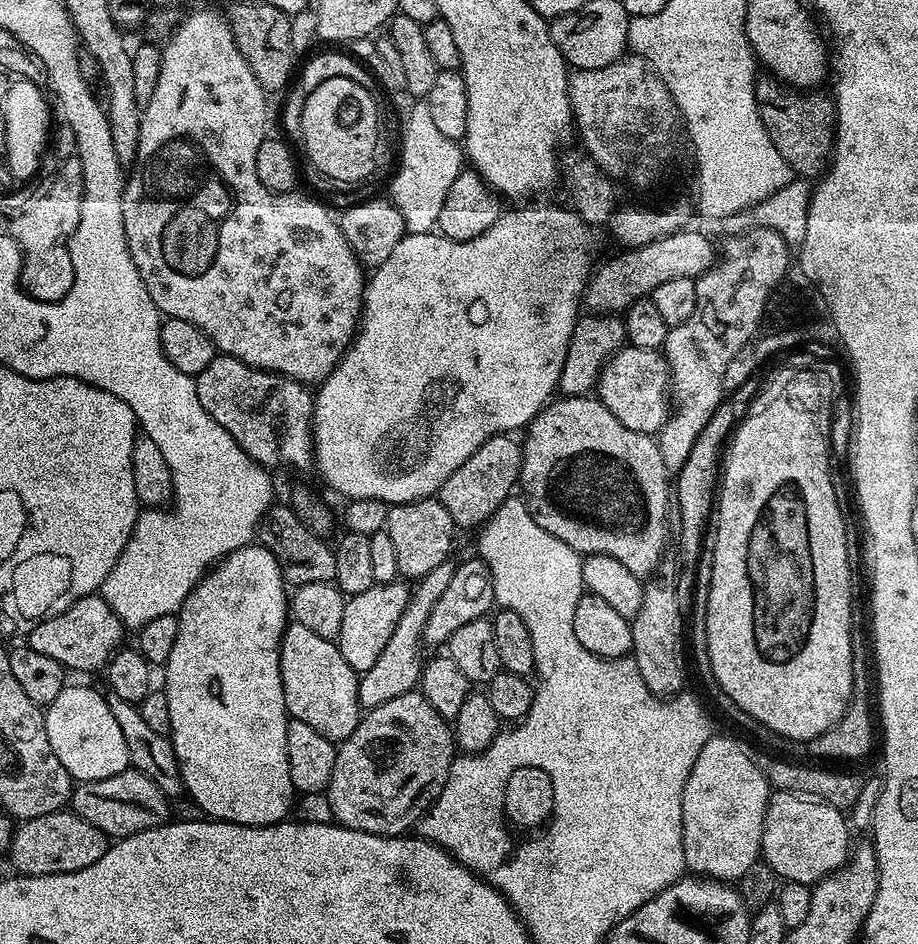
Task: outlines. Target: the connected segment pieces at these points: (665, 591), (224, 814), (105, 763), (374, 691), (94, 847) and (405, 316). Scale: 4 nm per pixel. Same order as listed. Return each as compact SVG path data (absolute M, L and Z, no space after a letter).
M656 574L644 584L642 606L636 616L631 617L632 651L638 670L642 674L642 682L655 696L671 698L681 691L684 684L684 660L686 664L686 617L676 597L676 586L671 579Z
M259 542L247 544L245 548L234 550L219 561L194 585L186 602L178 613L178 638L174 641L174 650L170 650L170 658L163 665L164 684L162 690L166 694L166 702L170 702L170 739L174 746L176 761L180 763L180 777L184 780L184 791L201 808L205 817L213 820L228 820L232 824L245 824L261 828L267 824L279 824L285 819L287 812L294 808L294 789L290 778L290 762L286 758L286 726L290 719L288 707L284 701L284 687L280 673L280 643L284 630L290 623L290 592L286 587L284 570L277 553L271 547L263 548Z
M69 683L62 690L62 694L58 694L58 698L54 698L54 702L47 705L44 721L50 746L54 746L58 762L66 766L73 781L110 778L130 766L126 738L122 738L122 729L118 726L104 694L101 695L84 684Z
M451 563L434 566L430 574L419 577L415 581L414 595L409 599L402 618L398 618L398 626L394 626L394 634L390 634L390 642L386 642L386 650L382 650L378 662L374 662L374 666L370 666L370 670L366 670L360 676L358 694L361 709L382 706L382 702L390 702L390 698L398 698L398 694L406 694L419 685L422 671L420 648L422 649L426 618L430 618L430 610L434 610L434 602L438 602L438 598L442 598L442 594L446 591L452 570Z
M71 810L55 812L54 814L42 814L42 818L25 820L13 831L12 846L8 849L7 859L12 859L12 864L21 876L49 876L50 874L66 874L86 870L86 866L94 866L102 854L110 847L109 837L105 836L98 826L90 826L90 822L83 820Z
M512 206L512 209L501 211L500 217L494 222L494 226L490 226L490 230L486 230L482 234L478 234L478 238L470 238L469 240L451 240L445 236L437 234L435 231L422 233L408 232L398 242L398 246L394 246L390 258L386 258L386 262L382 262L367 277L366 287L364 290L364 307L358 331L348 349L344 351L344 357L338 362L338 366L330 375L324 379L319 385L318 391L314 396L314 407L312 409L312 454L314 457L315 471L320 471L320 476L337 492L338 495L344 496L348 500L361 500L362 498L370 498L371 500L380 500L383 504L405 504L411 500L427 500L435 497L439 493L442 482L446 482L446 478L450 478L450 474L454 474L454 470L458 470L458 466L462 466L462 462L466 462L466 458L470 458L470 454L474 454L474 450L478 450L478 446L482 446L482 442L486 442L491 436L499 436L501 434L512 434L517 430L523 429L531 424L533 418L540 413L544 405L553 399L554 393L557 391L560 383L560 375L564 369L564 359L566 358L566 350L568 343L572 337L572 331L576 325L576 321L582 312L582 301L584 298L584 289L588 287L590 277L594 272L594 264L592 266L592 240L588 237L590 231L589 225L585 223L583 217L579 216L571 207L568 208L524 208L528 206Z

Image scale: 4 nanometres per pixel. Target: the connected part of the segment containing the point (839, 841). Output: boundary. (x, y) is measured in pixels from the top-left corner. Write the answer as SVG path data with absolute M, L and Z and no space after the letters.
M773 791L768 798L762 826L760 850L763 863L771 866L781 881L793 880L815 886L819 880L825 880L848 861L850 843L844 816L845 813L834 806Z

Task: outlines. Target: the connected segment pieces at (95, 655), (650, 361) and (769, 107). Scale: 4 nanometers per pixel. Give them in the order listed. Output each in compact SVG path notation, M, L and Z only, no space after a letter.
M103 595L84 596L66 610L62 610L49 620L35 624L27 633L27 647L38 650L38 654L47 654L65 669L77 668L80 672L92 672L95 668L103 669L121 647L120 639L126 635L124 623L104 601Z
M625 346L613 354L600 372L598 399L630 430L659 433L670 415L670 381L668 363L657 350Z
M760 78L756 81L756 104L760 107L762 126L766 126L766 134L770 134L770 142L778 146L778 154L786 158L793 173L804 178L819 177L829 167L832 155L836 127L833 101L800 90L789 90L775 79L768 79Z

